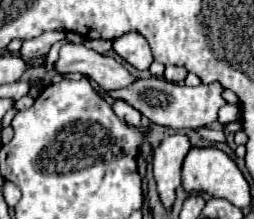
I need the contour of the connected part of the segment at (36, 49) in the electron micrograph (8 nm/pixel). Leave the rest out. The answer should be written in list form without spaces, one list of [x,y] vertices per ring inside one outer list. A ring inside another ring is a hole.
[[[41,33],[41,37],[33,37],[33,39],[25,39],[23,45],[21,45],[21,51],[19,55],[25,59],[25,61],[33,61],[33,59],[43,59],[51,45],[57,43],[57,41],[63,41],[65,39],[65,33]]]

